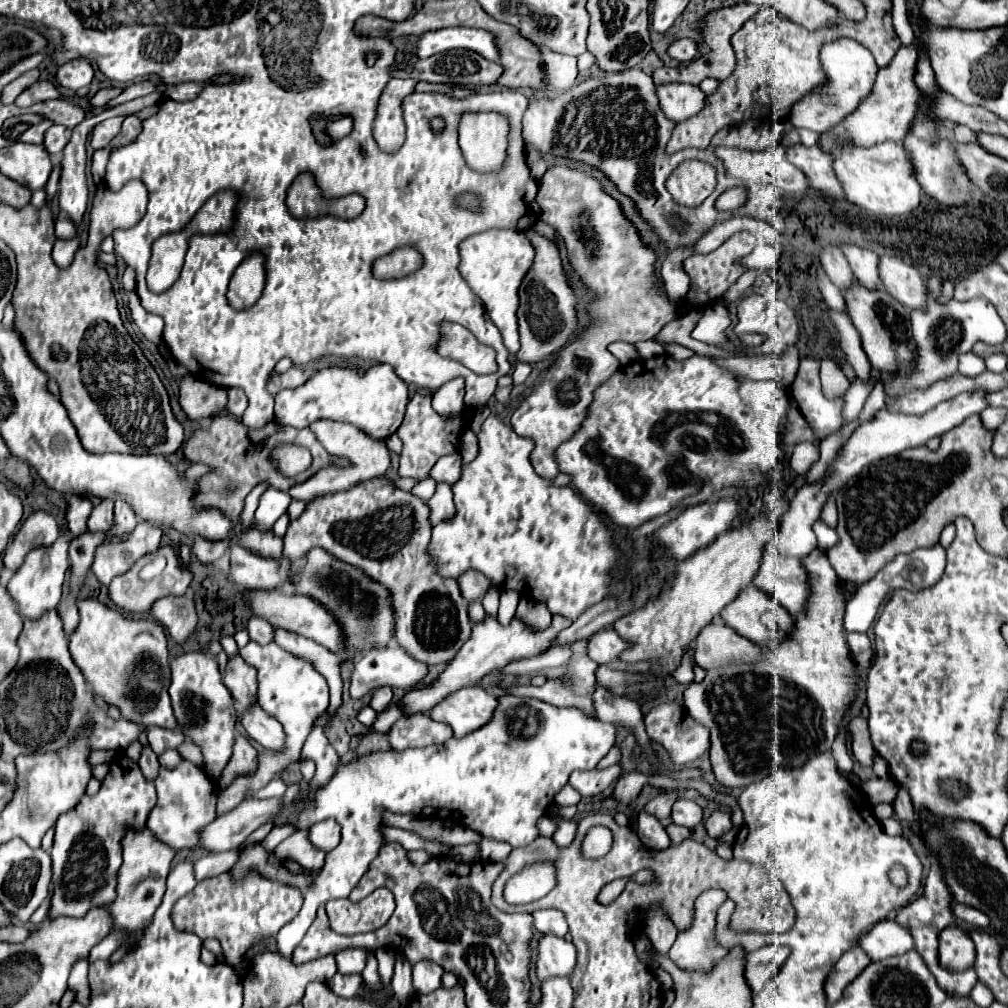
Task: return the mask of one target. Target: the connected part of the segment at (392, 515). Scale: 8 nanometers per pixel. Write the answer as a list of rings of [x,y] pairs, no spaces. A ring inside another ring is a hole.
[[[378,477],[356,483],[346,491],[328,493],[328,495],[308,501],[304,513],[298,519],[290,521],[290,527],[284,535],[284,553],[292,561],[300,561],[312,547],[322,547],[328,553],[332,553],[334,557],[338,557],[340,561],[362,569],[374,581],[386,585],[392,591],[392,603],[396,609],[398,645],[402,649],[406,649],[406,653],[410,653],[410,657],[414,657],[416,661],[422,661],[428,667],[448,663],[456,657],[460,645],[466,643],[472,633],[472,621],[468,617],[468,601],[462,597],[462,593],[458,589],[458,581],[442,577],[436,569],[436,563],[430,561],[428,545],[430,545],[432,523],[428,519],[430,509],[426,505],[426,501],[412,495],[410,491],[402,491],[395,486],[384,499],[378,499],[372,495],[372,491],[376,491],[380,487],[380,483],[376,479]]]

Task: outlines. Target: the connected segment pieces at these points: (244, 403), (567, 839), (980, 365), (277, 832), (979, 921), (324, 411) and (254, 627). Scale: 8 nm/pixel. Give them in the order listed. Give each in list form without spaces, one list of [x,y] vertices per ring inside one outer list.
[[[228,389],[228,411],[240,419],[244,409],[248,407],[248,397],[244,395],[242,389]]]
[[[556,819],[556,823],[558,823],[558,831],[554,833],[552,839],[558,847],[568,847],[576,837],[578,823],[576,821],[562,821],[562,819]]]
[[[972,351],[966,353],[966,355],[962,355],[960,361],[958,361],[958,371],[960,371],[962,375],[966,375],[966,377],[976,377],[976,375],[984,373],[984,371],[986,371],[984,357],[974,355]]]
[[[282,825],[282,827],[274,827],[268,835],[266,835],[266,839],[262,841],[262,847],[266,847],[268,851],[274,851],[276,849],[276,845],[280,843],[280,841],[284,841],[286,837],[290,837],[294,833],[294,829],[292,829],[292,825]]]
[[[952,903],[952,911],[958,919],[958,923],[966,925],[966,927],[974,927],[974,929],[986,929],[988,927],[988,917],[974,909],[974,907],[968,907],[968,905],[962,905],[962,903]]]
[[[372,365],[364,375],[348,367],[328,367],[296,389],[282,389],[276,395],[276,419],[282,425],[304,429],[318,419],[346,421],[360,427],[374,439],[390,437],[402,425],[408,403],[408,383],[404,383],[392,365]]]
[[[252,617],[248,621],[246,629],[248,629],[250,639],[258,641],[260,645],[268,645],[268,643],[274,641],[274,627],[266,619],[262,619],[262,617]]]

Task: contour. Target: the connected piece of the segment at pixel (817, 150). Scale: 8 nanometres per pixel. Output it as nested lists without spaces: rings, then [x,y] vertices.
[[[816,143],[814,147],[794,147],[788,149],[788,159],[804,171],[804,175],[810,179],[812,187],[816,191],[820,191],[824,197],[834,199],[834,201],[844,201],[844,189],[842,183],[836,179],[834,173],[834,155],[824,151],[820,143]]]

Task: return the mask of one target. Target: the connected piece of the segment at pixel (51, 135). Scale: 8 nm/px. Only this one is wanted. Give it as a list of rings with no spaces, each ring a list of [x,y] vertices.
[[[52,125],[46,131],[46,139],[44,145],[48,149],[48,153],[60,153],[66,147],[66,141],[70,141],[70,131],[66,131],[64,125]]]

